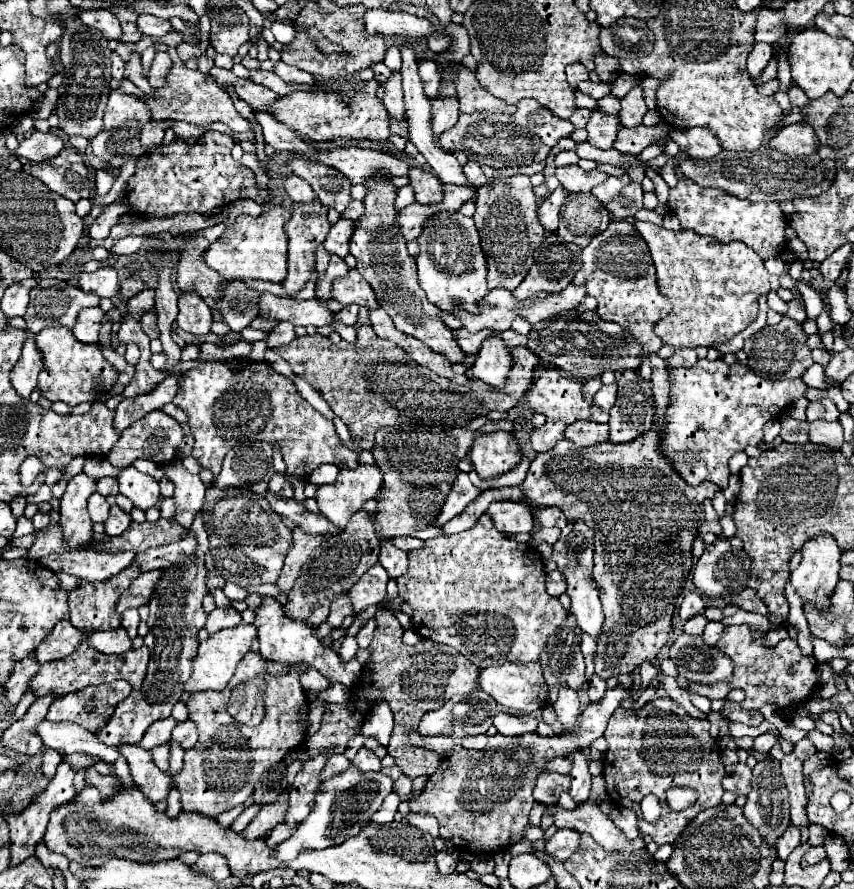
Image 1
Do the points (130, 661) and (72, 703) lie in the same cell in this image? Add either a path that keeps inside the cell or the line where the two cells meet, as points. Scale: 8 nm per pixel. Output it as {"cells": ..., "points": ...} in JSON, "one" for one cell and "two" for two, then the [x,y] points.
{"cells":"two","points":[[55,698],[62,698],[87,686],[110,684],[115,680],[126,680],[134,689]]}

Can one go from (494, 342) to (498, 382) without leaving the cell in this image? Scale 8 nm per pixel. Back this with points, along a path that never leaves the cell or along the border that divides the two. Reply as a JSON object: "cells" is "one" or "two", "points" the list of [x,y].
{"cells":"one","points":[[497,380]]}

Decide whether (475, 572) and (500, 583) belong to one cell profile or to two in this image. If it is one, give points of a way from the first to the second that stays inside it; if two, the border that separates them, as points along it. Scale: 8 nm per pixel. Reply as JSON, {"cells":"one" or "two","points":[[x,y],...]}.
{"cells":"one","points":[[485,584]]}

